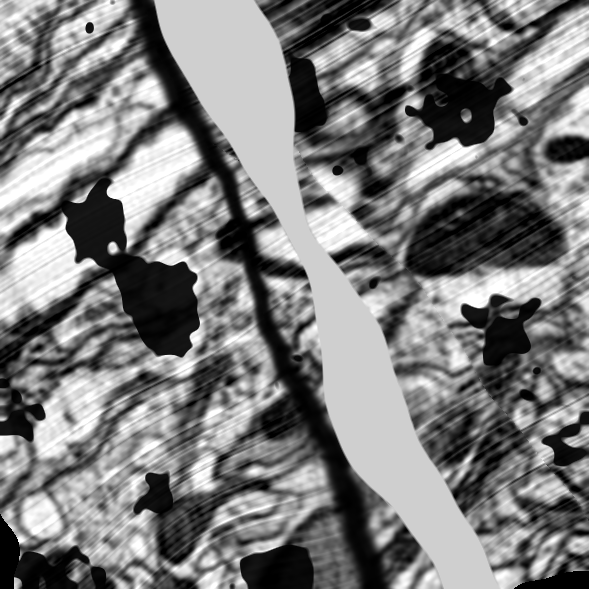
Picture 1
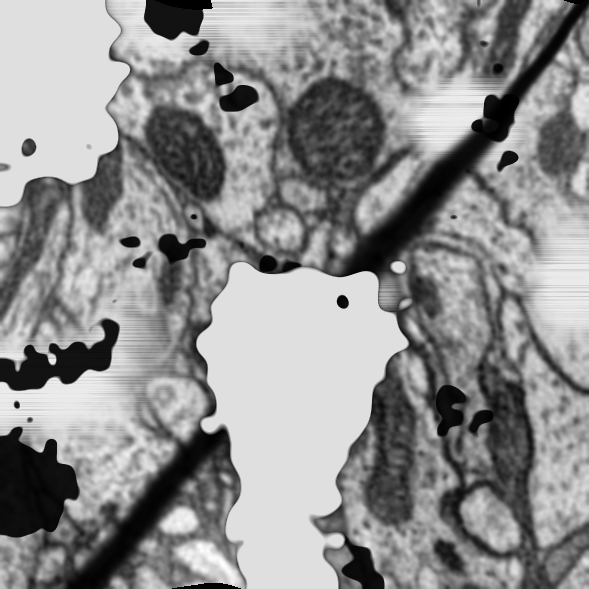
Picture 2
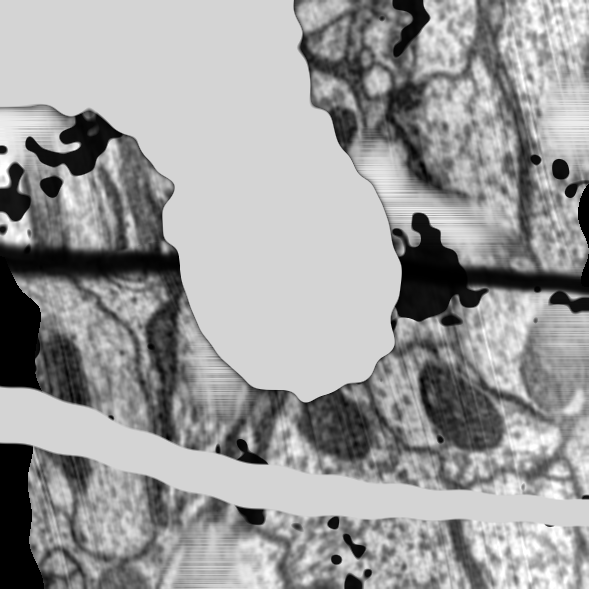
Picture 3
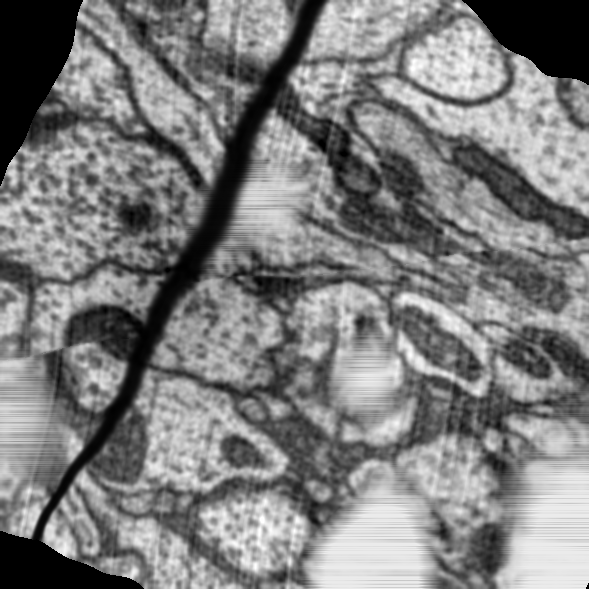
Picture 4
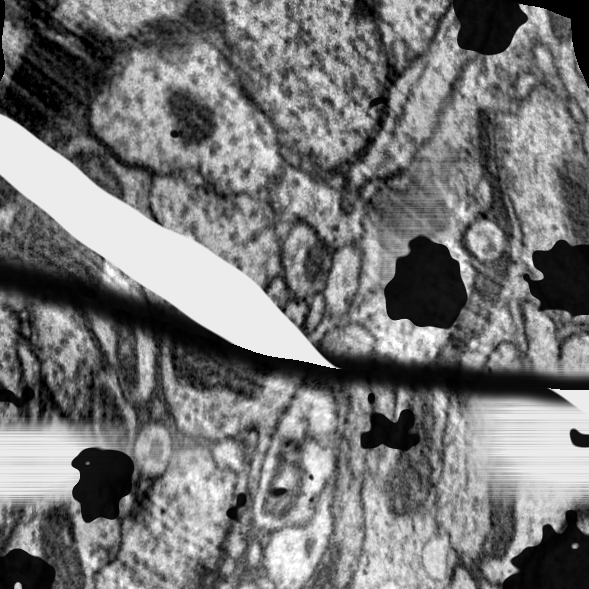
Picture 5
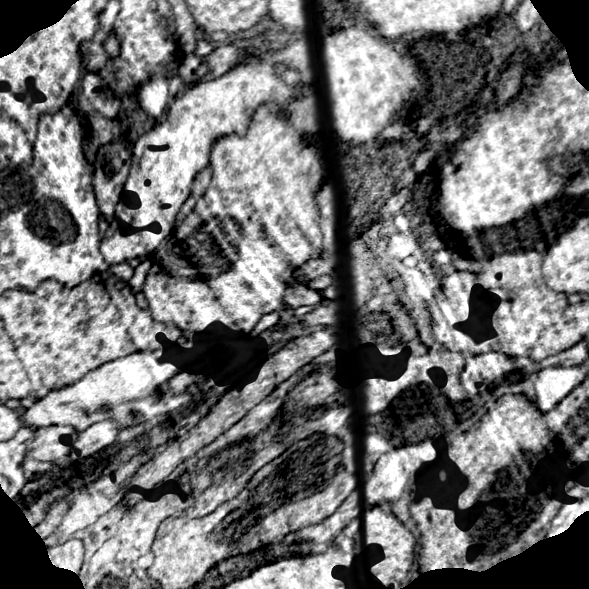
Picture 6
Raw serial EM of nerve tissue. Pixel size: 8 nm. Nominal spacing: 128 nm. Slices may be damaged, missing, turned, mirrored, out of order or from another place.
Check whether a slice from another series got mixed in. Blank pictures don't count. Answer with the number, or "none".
1

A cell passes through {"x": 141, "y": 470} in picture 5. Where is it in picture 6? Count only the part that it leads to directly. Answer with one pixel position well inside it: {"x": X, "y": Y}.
{"x": 124, "y": 273}

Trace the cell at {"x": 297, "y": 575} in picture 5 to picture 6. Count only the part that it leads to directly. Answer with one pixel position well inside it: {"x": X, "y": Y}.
{"x": 53, "y": 444}

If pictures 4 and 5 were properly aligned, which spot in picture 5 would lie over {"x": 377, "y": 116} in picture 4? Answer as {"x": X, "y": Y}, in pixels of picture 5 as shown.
{"x": 510, "y": 355}

